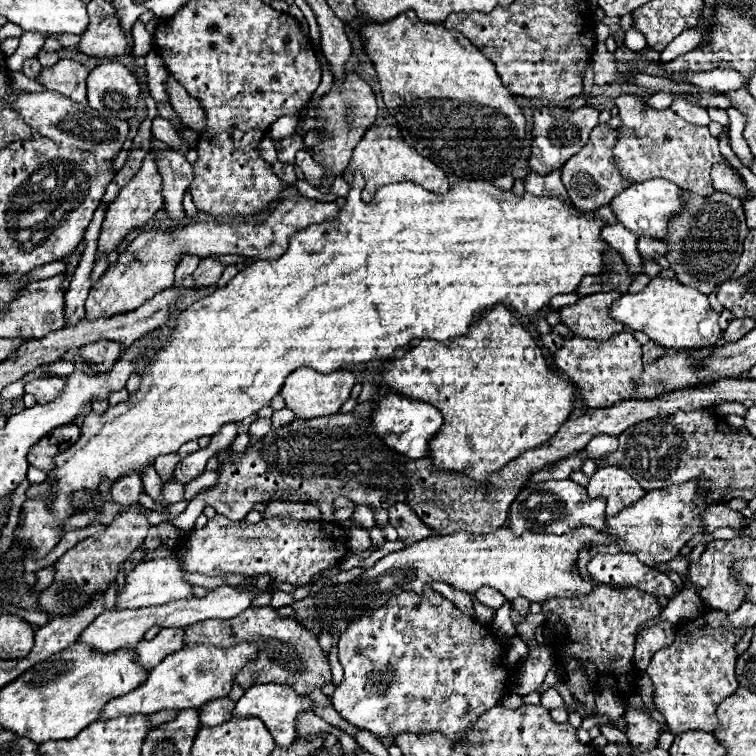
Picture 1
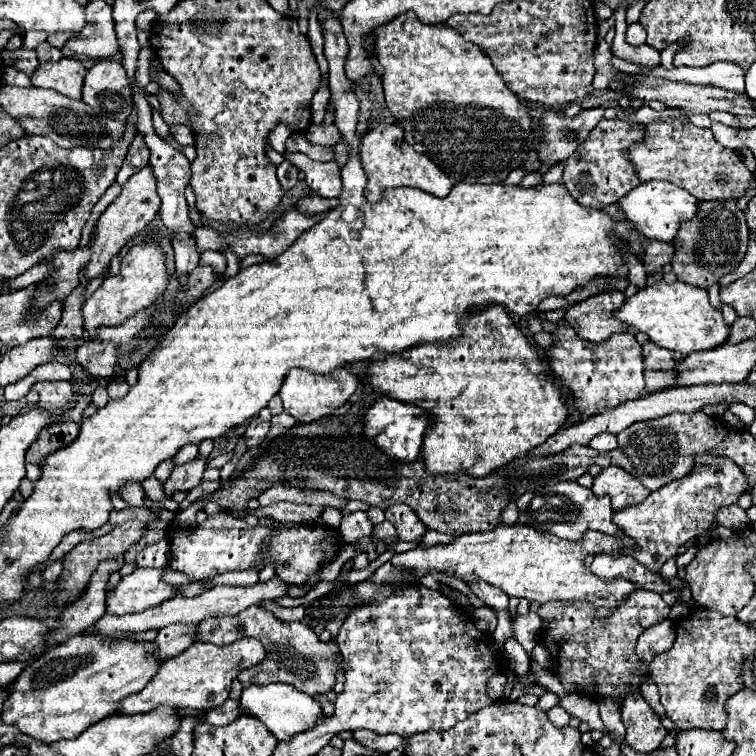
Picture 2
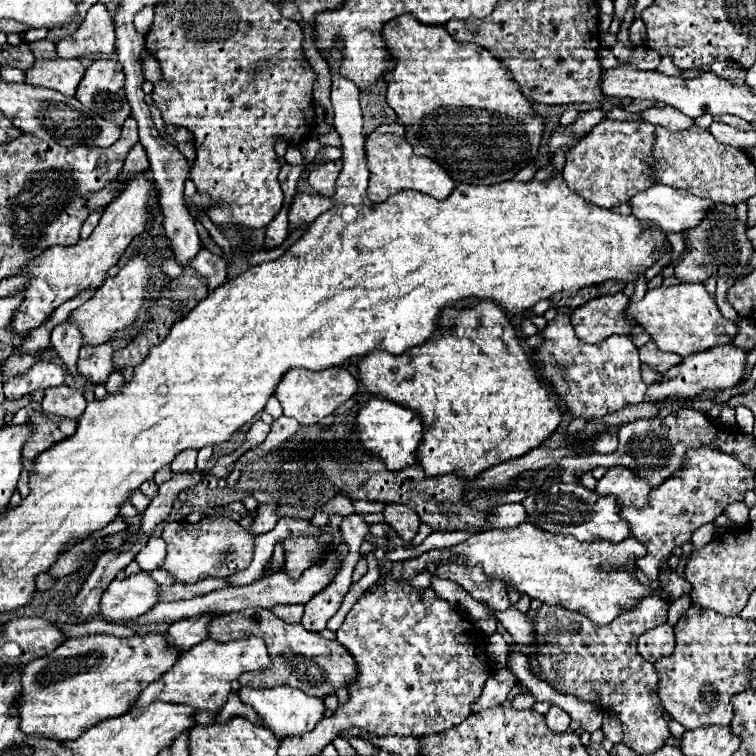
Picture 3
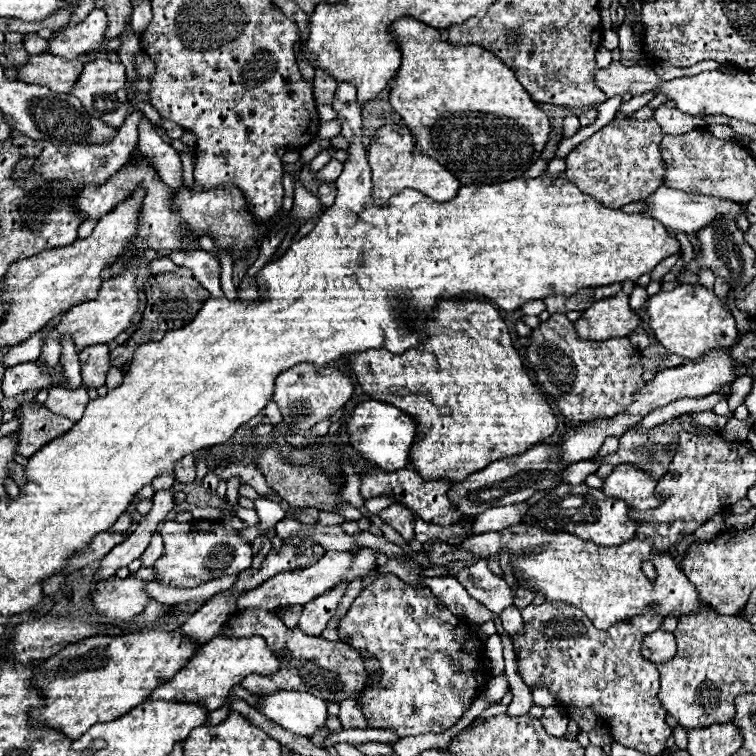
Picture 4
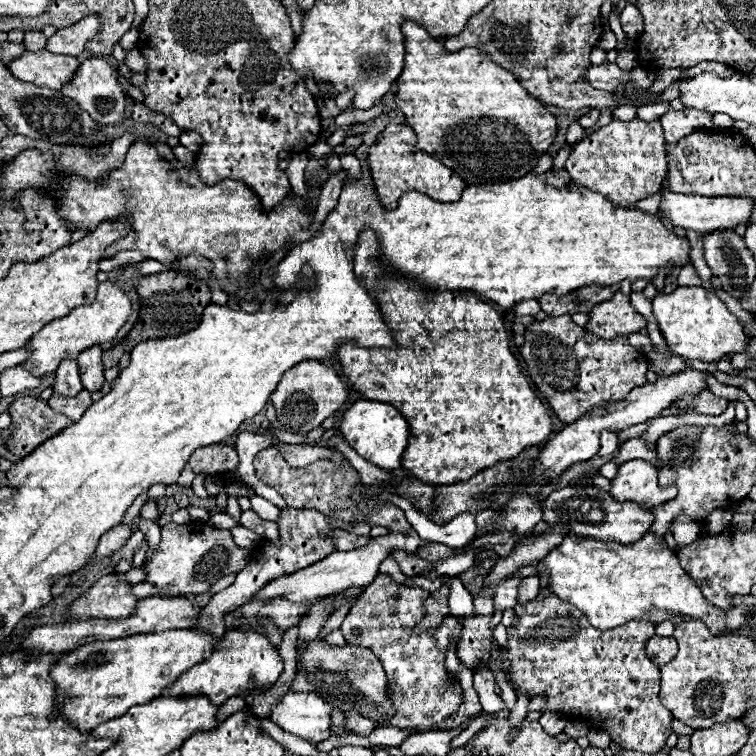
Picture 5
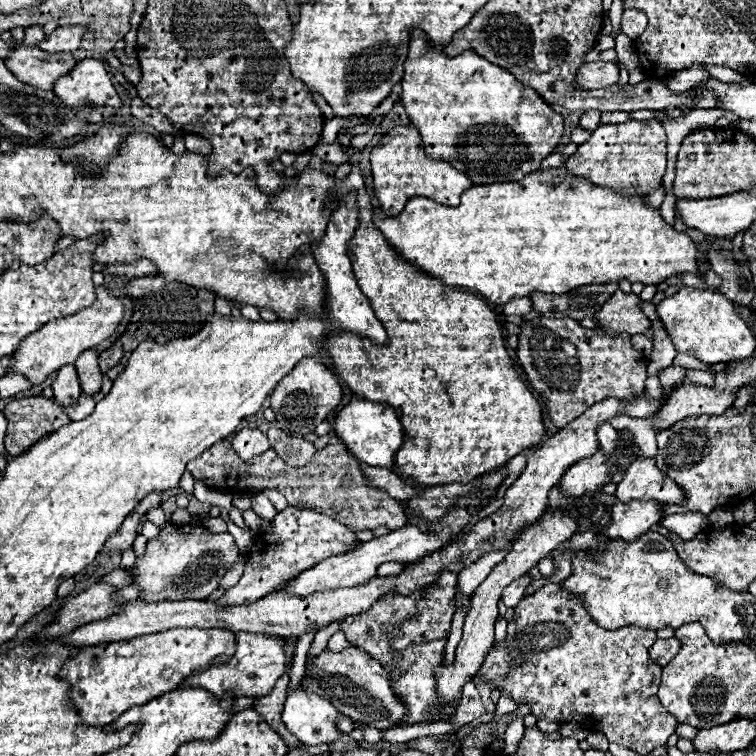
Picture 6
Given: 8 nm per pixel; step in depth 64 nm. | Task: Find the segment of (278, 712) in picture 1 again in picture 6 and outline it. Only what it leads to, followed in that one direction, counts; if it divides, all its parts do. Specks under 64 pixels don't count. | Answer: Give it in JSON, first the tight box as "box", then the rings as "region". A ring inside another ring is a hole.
{"box":[282,690,342,746],"region":[[[304,690],[290,692],[282,710],[282,722],[286,728],[308,746],[336,742],[342,736],[336,726],[340,716],[342,714],[332,702]]]}

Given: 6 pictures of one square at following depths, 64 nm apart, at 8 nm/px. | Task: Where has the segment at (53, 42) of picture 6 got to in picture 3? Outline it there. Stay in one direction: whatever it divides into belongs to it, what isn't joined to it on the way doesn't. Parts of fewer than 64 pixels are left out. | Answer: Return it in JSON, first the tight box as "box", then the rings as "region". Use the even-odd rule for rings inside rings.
{"box":[56,4,116,58],"region":[[[94,4],[80,28],[56,42],[56,54],[60,58],[80,58],[88,54],[110,54],[116,50],[114,24],[104,4]]]}

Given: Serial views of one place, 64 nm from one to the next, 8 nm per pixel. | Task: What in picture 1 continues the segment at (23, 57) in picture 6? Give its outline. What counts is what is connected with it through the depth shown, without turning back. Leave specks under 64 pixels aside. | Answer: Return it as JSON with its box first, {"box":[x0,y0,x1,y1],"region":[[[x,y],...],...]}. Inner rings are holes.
{"box":[38,58,90,104],"region":[[[66,58],[66,60],[56,62],[54,66],[44,66],[38,76],[38,82],[46,90],[56,90],[74,102],[86,104],[88,74],[90,70],[84,68],[80,62]]]}

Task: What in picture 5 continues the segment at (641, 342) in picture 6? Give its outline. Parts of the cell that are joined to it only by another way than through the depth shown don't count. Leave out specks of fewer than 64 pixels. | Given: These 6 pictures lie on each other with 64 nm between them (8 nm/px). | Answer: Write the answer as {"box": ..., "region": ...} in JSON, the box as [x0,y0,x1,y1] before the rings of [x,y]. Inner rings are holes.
{"box":[628,332,654,354],"region":[[[640,332],[630,334],[628,338],[630,338],[630,344],[632,344],[636,350],[640,350],[642,354],[650,354],[650,352],[654,350],[654,346],[652,346],[650,338],[648,338],[648,336],[644,336],[644,334],[640,334]]]}

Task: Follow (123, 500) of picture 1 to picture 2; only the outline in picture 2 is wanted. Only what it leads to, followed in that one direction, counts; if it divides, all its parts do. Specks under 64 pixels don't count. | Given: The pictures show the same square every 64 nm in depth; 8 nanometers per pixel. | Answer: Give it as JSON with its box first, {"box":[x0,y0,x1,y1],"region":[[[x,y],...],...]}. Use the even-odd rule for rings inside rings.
{"box":[120,484,146,508],"region":[[[128,484],[128,486],[124,486],[120,490],[120,496],[122,496],[122,500],[126,500],[134,508],[142,508],[144,506],[144,498],[146,498],[140,484]]]}

